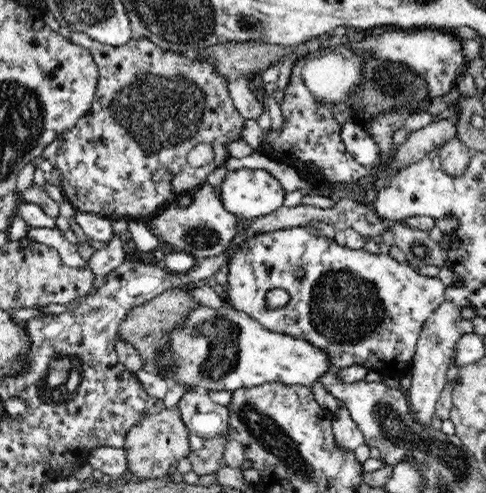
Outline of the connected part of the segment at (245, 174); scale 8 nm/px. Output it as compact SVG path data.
M246 168L228 171L218 192L227 210L244 220L278 211L286 196L280 180L270 172Z

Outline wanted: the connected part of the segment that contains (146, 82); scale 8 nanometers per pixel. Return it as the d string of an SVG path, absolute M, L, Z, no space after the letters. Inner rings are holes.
M70 32L72 42L76 45L82 45L84 49L90 50L93 54L94 63L98 65L98 84L96 92L94 92L94 102L90 113L86 117L82 117L76 122L71 129L62 133L59 137L60 148L58 150L54 168L58 169L62 175L61 188L64 196L72 206L76 207L79 213L94 213L94 215L110 216L110 218L124 218L124 220L138 220L138 222L152 222L154 218L162 210L171 203L176 203L184 195L194 194L199 187L206 184L206 180L214 170L220 167L225 167L226 161L230 159L230 154L226 150L226 144L232 140L240 140L242 136L242 128L244 128L244 117L240 116L240 112L234 106L234 101L230 97L228 91L228 78L224 77L222 73L216 71L214 63L206 59L196 59L192 54L176 53L170 49L164 49L160 45L156 45L154 41L149 38L134 37L130 39L125 45L112 47L110 45L102 44L97 40L90 38L90 35L84 32ZM200 143L210 143L214 149L215 158L210 164L202 166L202 168L192 168L187 162L187 155L195 146Z

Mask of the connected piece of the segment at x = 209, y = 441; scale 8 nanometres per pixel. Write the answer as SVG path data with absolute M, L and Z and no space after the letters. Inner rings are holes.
M226 435L207 438L201 449L190 451L188 457L192 470L199 476L216 473L225 465L223 450L227 440Z

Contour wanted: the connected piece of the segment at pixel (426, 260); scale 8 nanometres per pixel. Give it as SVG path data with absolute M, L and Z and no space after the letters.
M398 220L391 223L388 229L393 234L395 244L402 249L412 268L448 266L449 251L440 249L440 245L430 237L428 231L407 227L401 222Z

